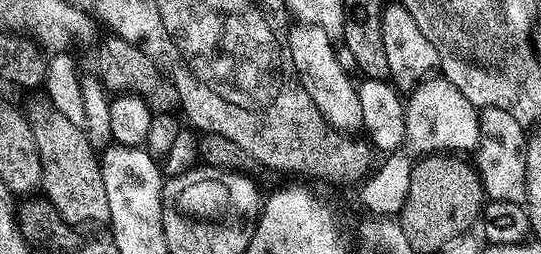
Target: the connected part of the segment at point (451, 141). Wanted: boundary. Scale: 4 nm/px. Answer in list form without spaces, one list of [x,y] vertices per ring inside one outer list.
[[[416,91],[409,96],[411,99],[404,107],[405,135],[402,144],[383,160],[390,165],[390,173],[394,173],[398,165],[406,165],[406,169],[402,169],[402,177],[406,177],[408,187],[415,163],[423,158],[443,152],[465,153],[464,151],[475,150],[478,146],[481,118],[477,108],[466,97],[457,94],[450,99],[440,91],[435,94],[422,92]]]

